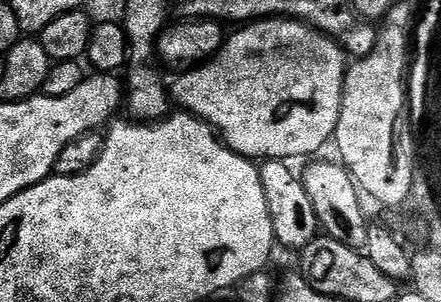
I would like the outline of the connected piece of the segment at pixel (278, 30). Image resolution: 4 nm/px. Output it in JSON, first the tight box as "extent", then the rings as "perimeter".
{"extent":[171,18,347,162],"perimeter":[[[292,18],[255,20],[238,28],[213,59],[178,75],[181,77],[171,84],[172,103],[211,125],[228,148],[248,160],[293,162],[296,156],[316,157],[337,130],[347,71],[345,49],[318,28]]]}

